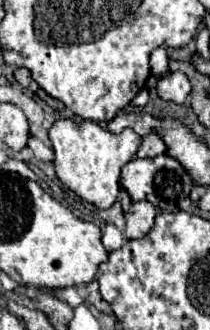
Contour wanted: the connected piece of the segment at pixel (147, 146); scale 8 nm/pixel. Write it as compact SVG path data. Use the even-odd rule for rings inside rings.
M148 134L144 138L144 142L140 144L138 156L140 158L154 158L158 154L164 154L164 140L162 138L156 138L156 134Z

